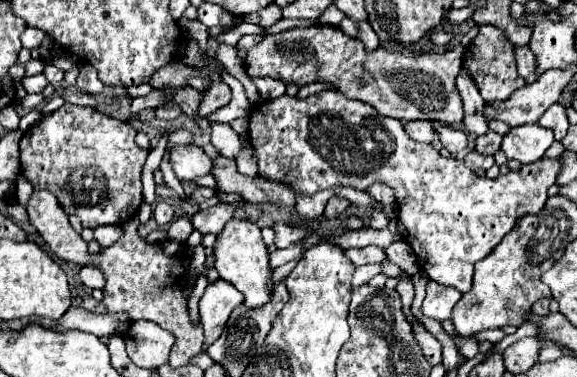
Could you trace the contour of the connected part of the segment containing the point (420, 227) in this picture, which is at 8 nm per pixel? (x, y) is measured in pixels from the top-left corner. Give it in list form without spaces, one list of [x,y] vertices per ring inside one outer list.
[[[320,91],[304,101],[282,95],[280,99],[256,105],[250,115],[250,143],[258,153],[258,173],[270,181],[288,185],[296,193],[312,195],[334,185],[364,189],[364,185],[372,185],[376,181],[392,187],[398,201],[396,219],[406,229],[404,241],[412,247],[420,261],[420,269],[432,281],[456,287],[462,293],[470,291],[474,263],[482,261],[520,217],[538,213],[544,207],[548,199],[546,191],[556,183],[560,173],[560,157],[556,157],[522,165],[518,171],[508,171],[496,179],[478,177],[464,165],[464,161],[442,157],[432,145],[412,141],[398,119],[382,117],[374,111],[374,107],[346,99],[338,91]]]

